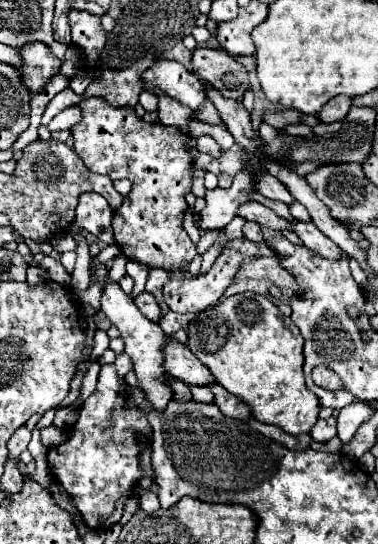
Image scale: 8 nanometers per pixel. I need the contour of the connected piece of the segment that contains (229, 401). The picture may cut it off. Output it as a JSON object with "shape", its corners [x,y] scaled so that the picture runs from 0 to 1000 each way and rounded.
{"shape":[[[556,704],[545,711],[566,722],[571,744],[598,767],[624,767],[624,770],[646,770],[646,774],[661,767],[661,748],[651,741],[640,741],[630,730],[608,726],[593,711],[577,711],[577,704],[566,704],[566,708]]]}

